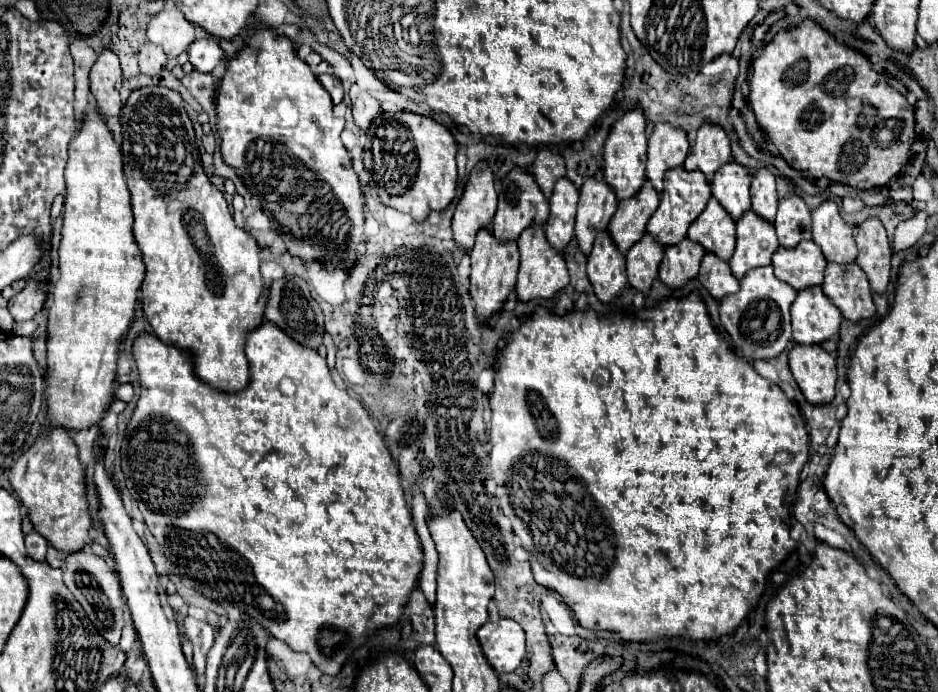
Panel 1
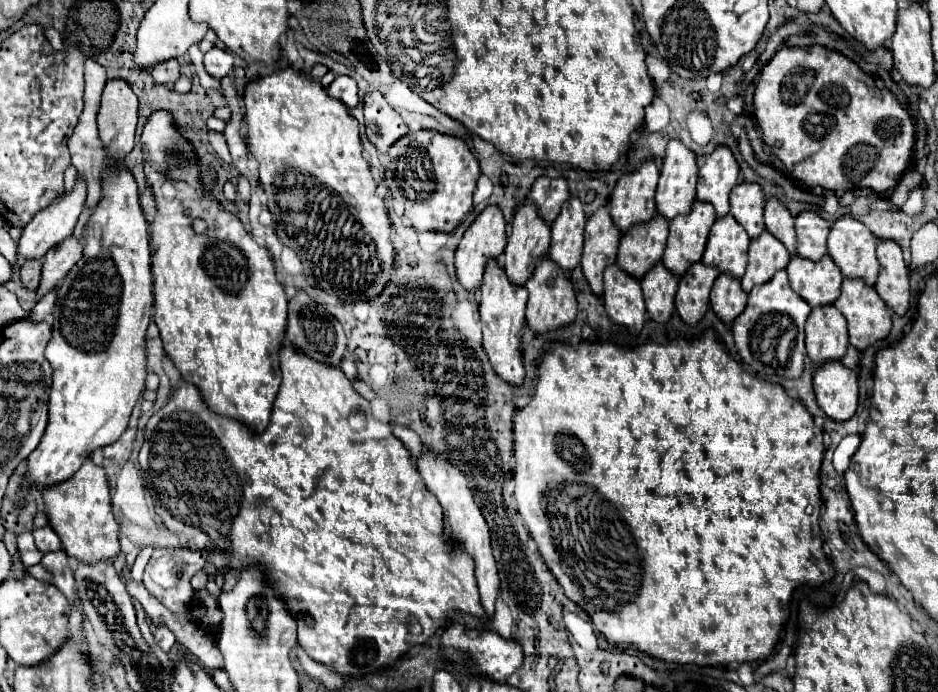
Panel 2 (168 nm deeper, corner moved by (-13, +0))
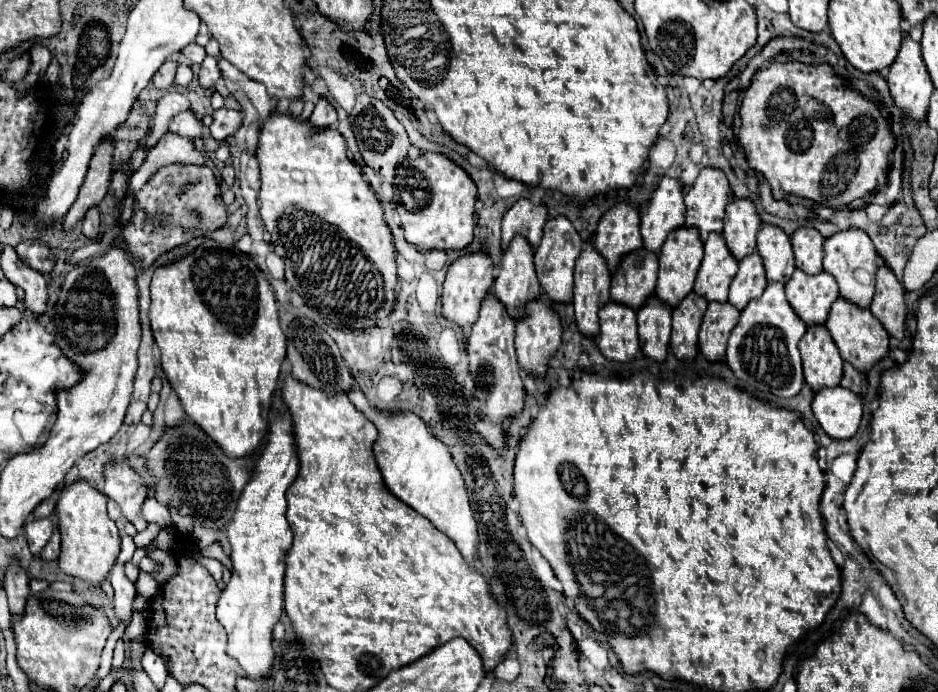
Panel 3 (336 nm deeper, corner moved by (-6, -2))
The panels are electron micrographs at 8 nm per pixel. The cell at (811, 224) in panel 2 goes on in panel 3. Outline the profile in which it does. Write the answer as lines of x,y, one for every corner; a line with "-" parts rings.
798,228
792,236
796,268
806,274
822,272
822,244
824,238
814,228

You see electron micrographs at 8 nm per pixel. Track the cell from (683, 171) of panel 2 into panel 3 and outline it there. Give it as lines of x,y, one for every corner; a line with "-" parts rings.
662,178
640,222
644,248
648,252
658,254
666,236
672,230
684,226
684,214
686,210
684,210
682,184
674,178

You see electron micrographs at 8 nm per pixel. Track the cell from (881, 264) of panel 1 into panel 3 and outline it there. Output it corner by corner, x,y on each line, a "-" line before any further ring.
880,266
876,272
876,294
870,304
870,312
896,340
904,338
904,322
906,322
904,294
906,292
902,284
896,280
894,272
888,266

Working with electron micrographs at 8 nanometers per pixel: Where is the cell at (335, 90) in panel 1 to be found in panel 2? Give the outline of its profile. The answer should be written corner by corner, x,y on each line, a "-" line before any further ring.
337,76
331,86
327,88
333,98
339,98
345,102
347,108
355,108
359,104
357,96
357,82
351,76

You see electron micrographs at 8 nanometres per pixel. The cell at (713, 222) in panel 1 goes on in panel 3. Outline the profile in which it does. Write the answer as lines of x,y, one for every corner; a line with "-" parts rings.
710,234
704,244
704,260
696,276
694,292
708,302
726,302
728,286
738,270
738,262
728,252
722,234

